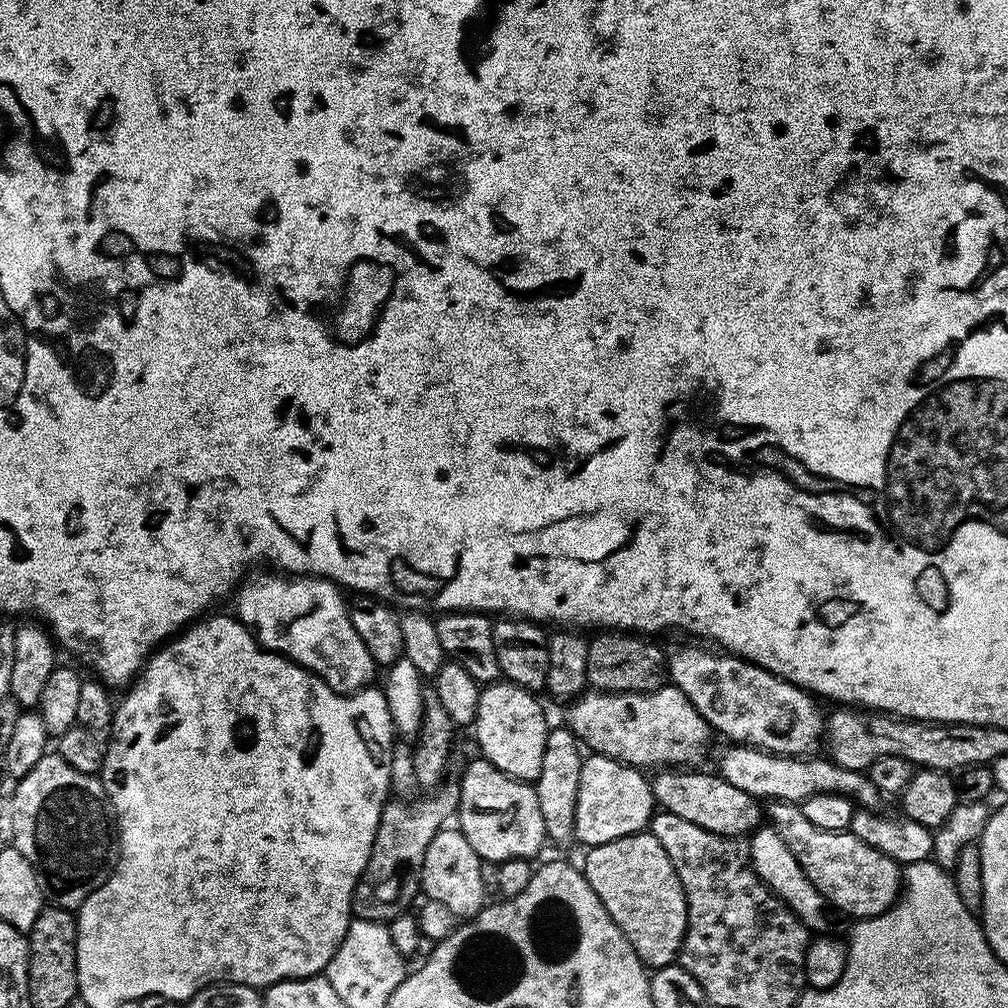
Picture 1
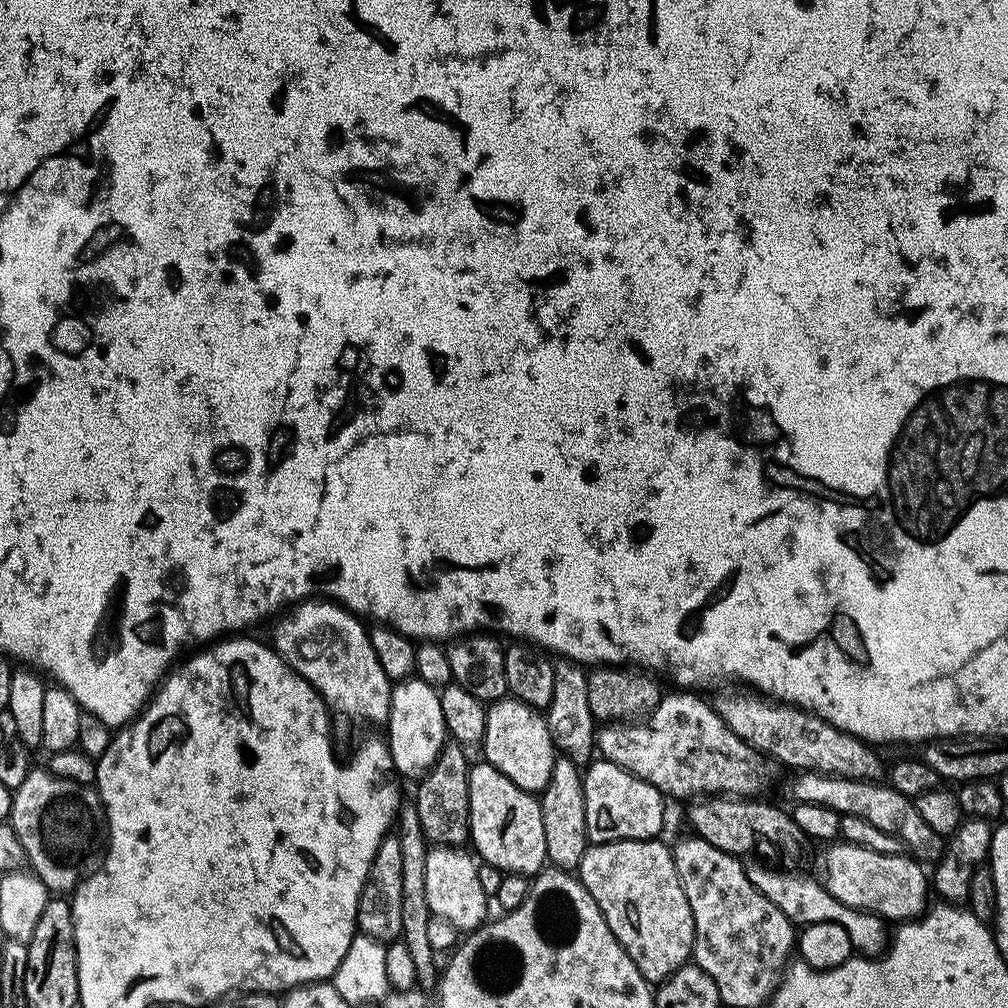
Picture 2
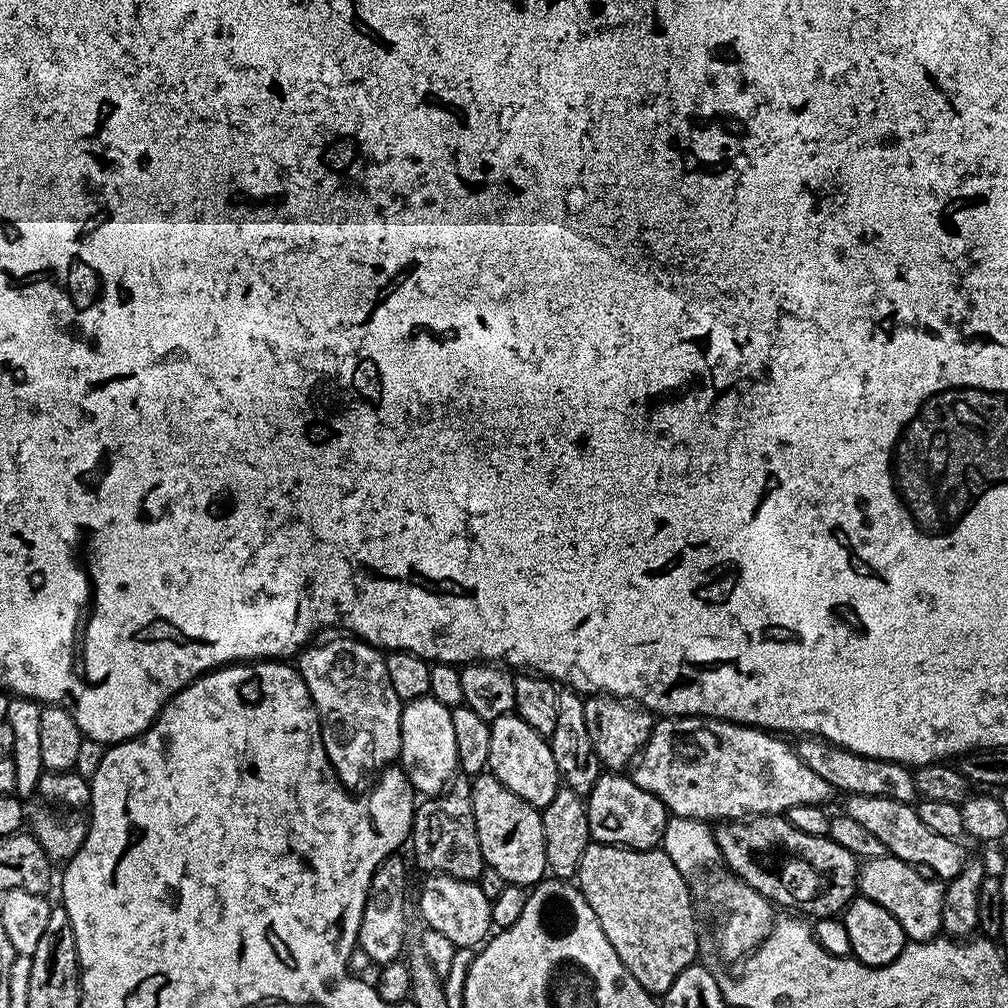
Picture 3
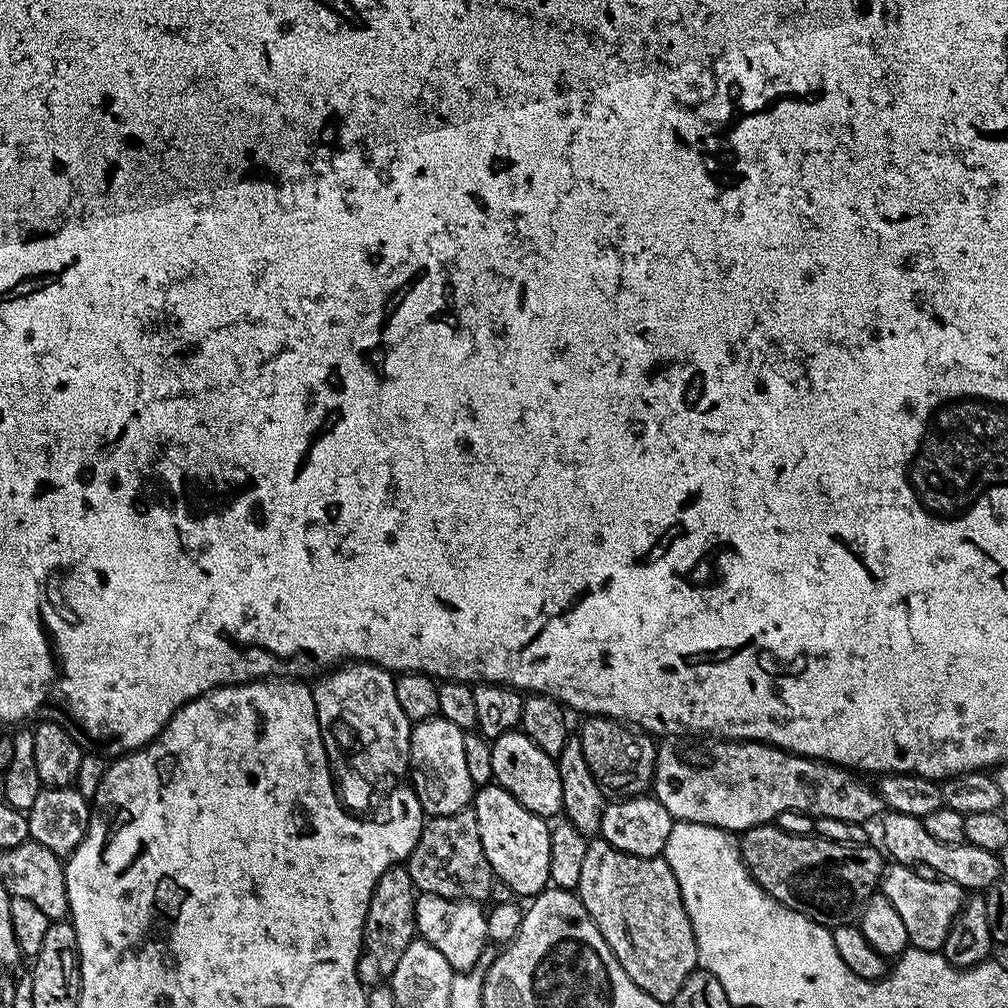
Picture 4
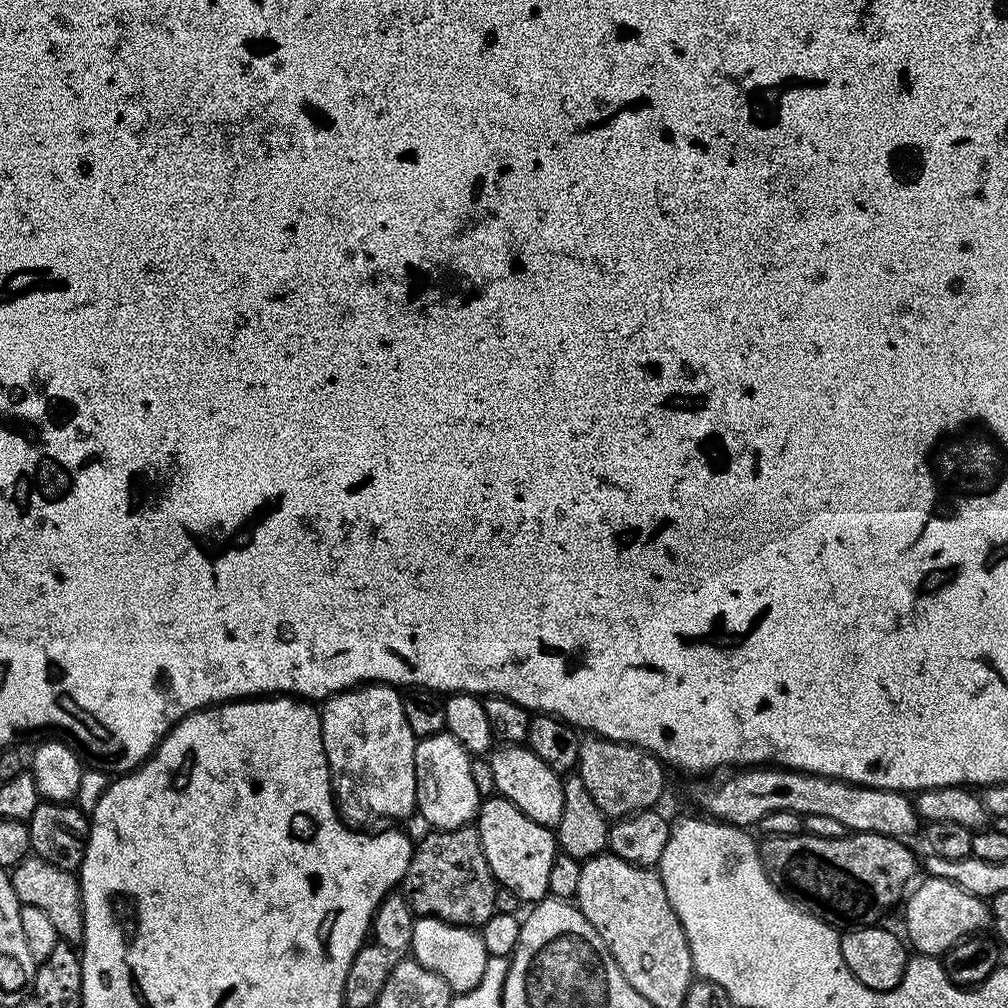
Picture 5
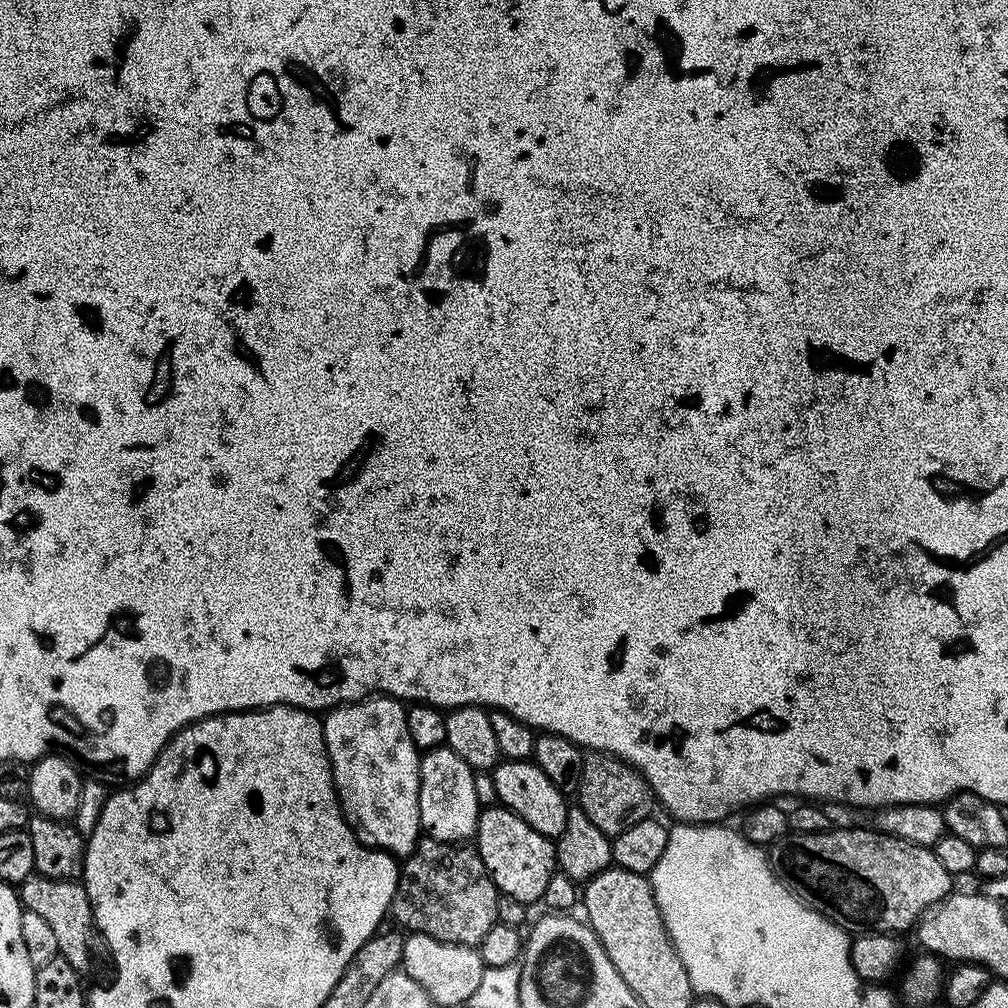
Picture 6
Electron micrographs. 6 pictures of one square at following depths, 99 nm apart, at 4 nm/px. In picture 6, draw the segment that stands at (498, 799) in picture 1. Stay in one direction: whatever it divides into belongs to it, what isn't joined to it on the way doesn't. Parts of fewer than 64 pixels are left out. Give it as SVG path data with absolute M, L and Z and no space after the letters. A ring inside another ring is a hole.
M485 807L476 827L474 847L480 852L482 862L503 895L518 898L518 902L532 906L543 901L546 885L557 871L556 846L549 837L538 834L534 826L526 826L518 814L506 807Z

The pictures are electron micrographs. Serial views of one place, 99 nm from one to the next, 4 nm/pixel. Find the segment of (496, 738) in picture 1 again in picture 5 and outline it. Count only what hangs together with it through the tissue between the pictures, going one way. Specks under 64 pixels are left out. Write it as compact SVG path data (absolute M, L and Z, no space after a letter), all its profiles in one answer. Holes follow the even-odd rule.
M526 746L497 747L491 753L490 763L493 768L495 791L514 802L518 810L526 814L526 818L547 828L552 828L560 821L564 801L561 773L550 770L550 766L546 766L546 762L542 762L542 758L538 758L538 754L534 754Z

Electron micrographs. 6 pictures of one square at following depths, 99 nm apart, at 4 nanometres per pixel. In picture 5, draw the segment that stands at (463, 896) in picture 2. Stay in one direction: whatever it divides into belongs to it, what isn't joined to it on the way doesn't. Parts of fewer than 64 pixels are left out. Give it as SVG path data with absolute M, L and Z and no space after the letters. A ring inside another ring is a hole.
M422 916L416 920L410 956L426 966L426 970L434 970L434 974L438 974L438 978L442 978L456 994L469 992L478 986L478 982L482 982L489 957L483 935L475 927L447 924L437 916Z

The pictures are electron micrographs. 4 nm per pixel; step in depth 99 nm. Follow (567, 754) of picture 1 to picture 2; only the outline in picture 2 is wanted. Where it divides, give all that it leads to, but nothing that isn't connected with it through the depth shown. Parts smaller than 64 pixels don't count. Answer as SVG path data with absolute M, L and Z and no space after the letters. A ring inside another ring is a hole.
M557 755L554 770L550 770L550 782L539 793L538 799L542 810L542 830L546 833L547 863L562 872L579 869L582 854L586 854L590 843L586 830L586 794L581 765L568 756Z

